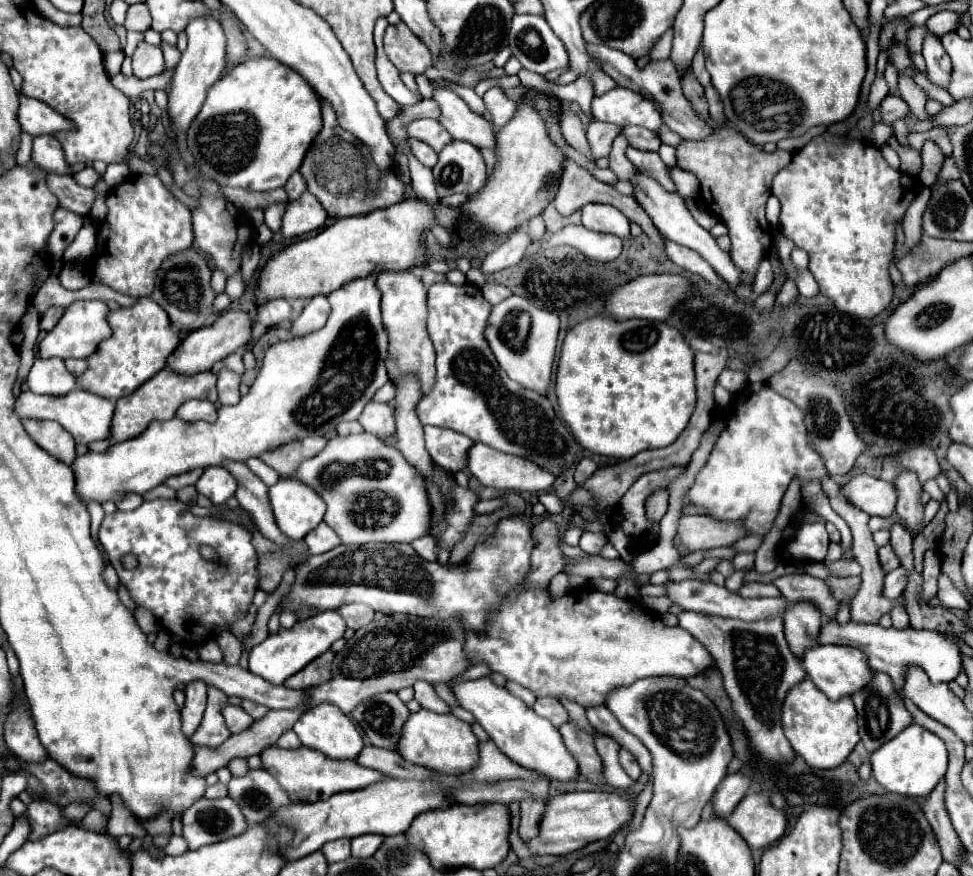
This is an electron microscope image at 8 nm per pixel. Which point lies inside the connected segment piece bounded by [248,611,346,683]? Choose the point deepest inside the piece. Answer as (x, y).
(284, 653)

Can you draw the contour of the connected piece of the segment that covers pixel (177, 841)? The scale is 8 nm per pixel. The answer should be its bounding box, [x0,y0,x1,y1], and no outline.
[160,835,188,855]

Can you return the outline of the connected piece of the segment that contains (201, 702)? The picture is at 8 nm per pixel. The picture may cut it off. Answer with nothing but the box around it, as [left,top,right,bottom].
[180,681,206,737]

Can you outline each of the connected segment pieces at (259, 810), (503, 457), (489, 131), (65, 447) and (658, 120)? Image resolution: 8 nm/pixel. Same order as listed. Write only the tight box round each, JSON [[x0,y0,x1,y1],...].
[[228,769,290,823],[466,443,554,493],[432,81,496,149],[22,421,76,465],[592,85,664,133]]

